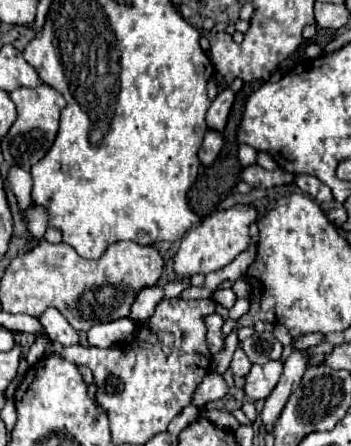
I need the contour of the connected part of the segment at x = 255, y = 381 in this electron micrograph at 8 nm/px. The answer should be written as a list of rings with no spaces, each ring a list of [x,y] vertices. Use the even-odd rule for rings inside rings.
[[[269,361],[265,365],[253,365],[245,377],[245,395],[251,399],[267,399],[275,389],[283,371],[281,361]]]

